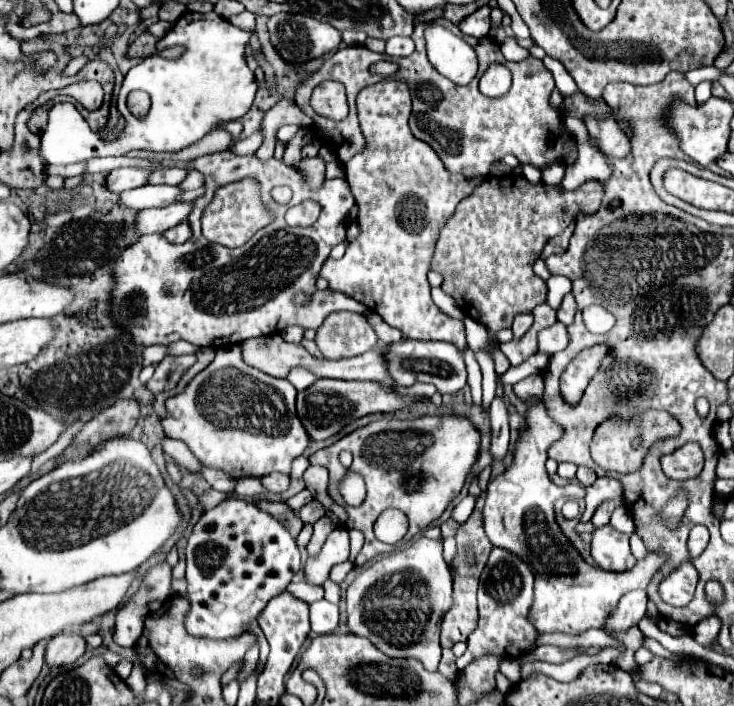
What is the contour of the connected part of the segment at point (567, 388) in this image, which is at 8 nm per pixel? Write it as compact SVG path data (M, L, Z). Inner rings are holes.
M605 344L591 346L581 354L577 354L577 358L567 366L567 370L561 376L561 394L569 404L579 402L587 384L595 376L595 370L599 370L607 354L609 354L609 348Z

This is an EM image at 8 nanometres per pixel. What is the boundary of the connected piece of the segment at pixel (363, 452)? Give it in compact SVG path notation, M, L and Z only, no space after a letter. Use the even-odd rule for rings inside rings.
M419 416L415 420L371 422L309 456L311 464L319 464L329 470L329 494L347 510L347 528L355 528L365 534L365 546L355 558L355 566L363 566L367 560L379 556L381 552L395 550L395 546L379 542L373 534L373 524L385 508L397 508L409 518L409 530L401 540L403 544L409 542L417 532L427 528L431 522L435 522L449 506L449 502L461 492L467 476L471 474L471 468L479 458L479 444L481 432L465 416ZM341 450L353 452L353 464L349 470L361 474L367 486L365 502L357 508L349 506L341 498L337 488L341 484L341 478L345 478L345 474L349 472L337 462L337 454Z

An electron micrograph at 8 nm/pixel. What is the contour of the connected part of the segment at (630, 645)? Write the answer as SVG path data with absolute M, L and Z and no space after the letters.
M629 628L627 632L619 632L619 636L615 636L615 632L611 634L617 642L621 642L627 650L639 650L641 648L641 642L643 642L643 634L639 628Z

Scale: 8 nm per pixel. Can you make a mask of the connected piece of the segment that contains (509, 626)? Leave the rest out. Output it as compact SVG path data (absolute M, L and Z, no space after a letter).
M493 548L489 562L479 580L479 626L467 639L465 653L456 659L459 671L485 654L495 654L501 658L519 658L527 652L527 646L535 640L537 632L527 620L527 612L533 602L533 572L517 556Z

